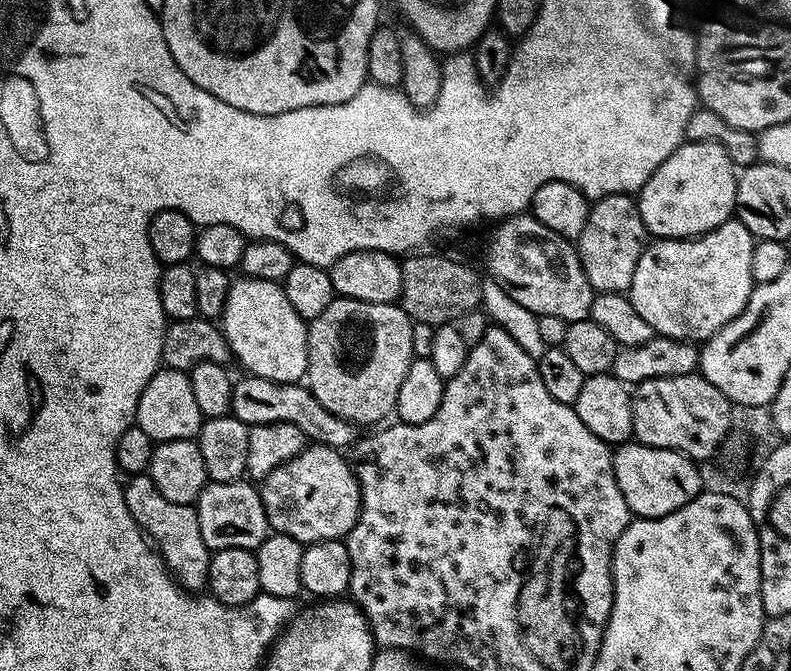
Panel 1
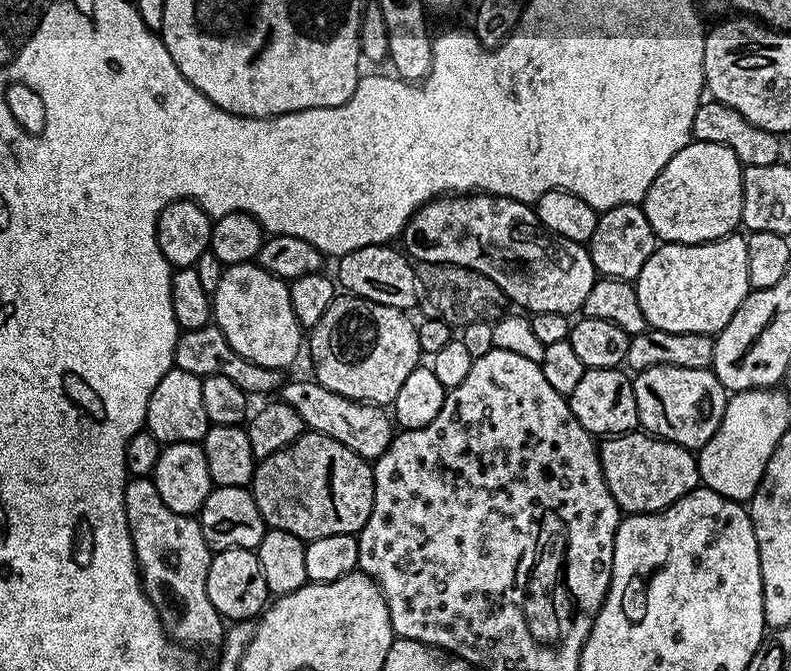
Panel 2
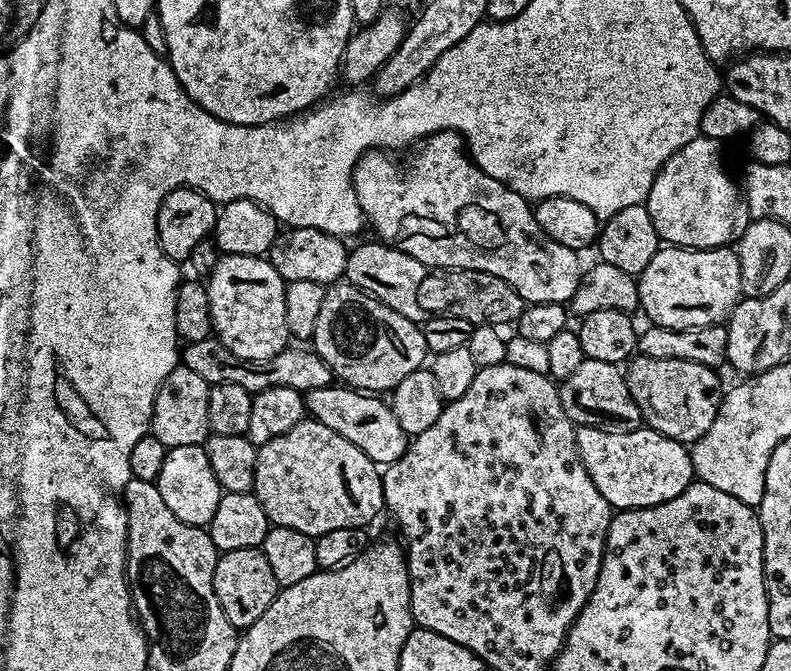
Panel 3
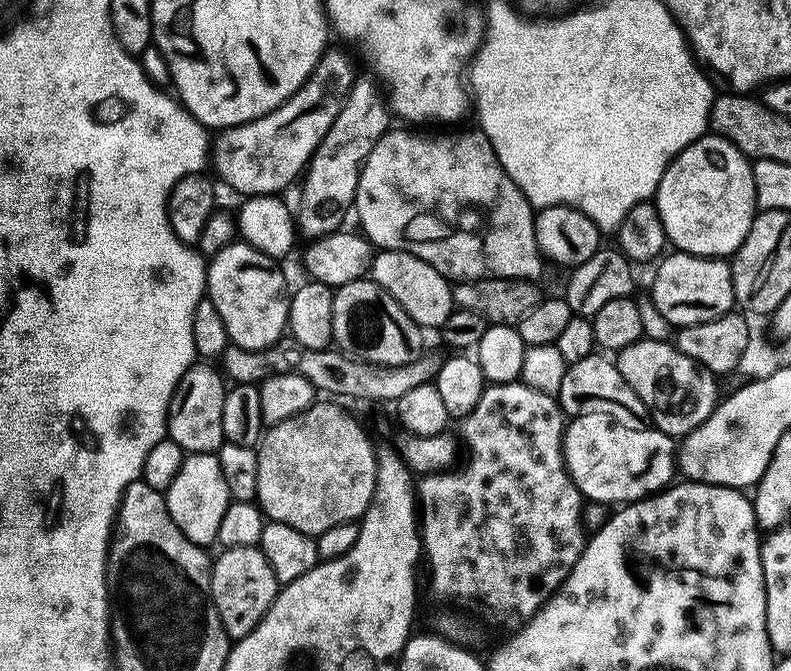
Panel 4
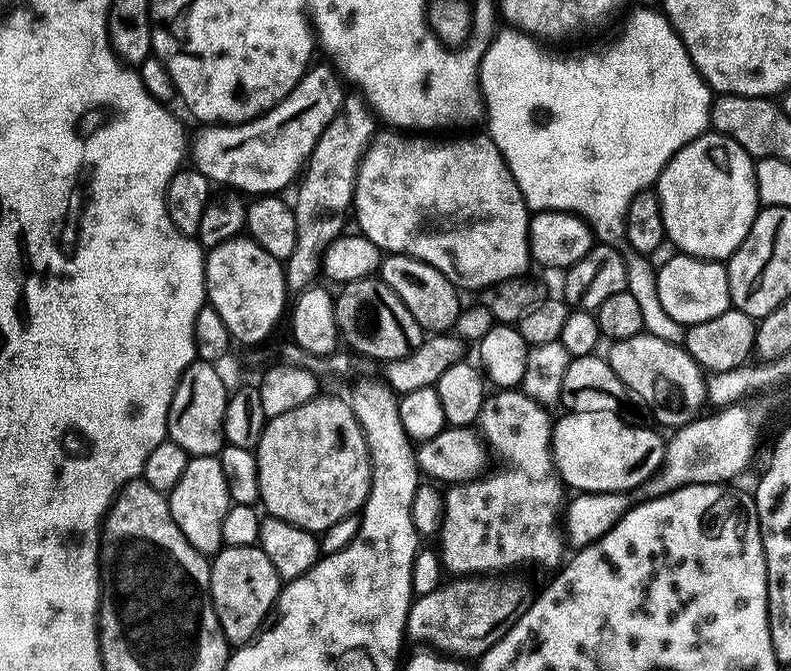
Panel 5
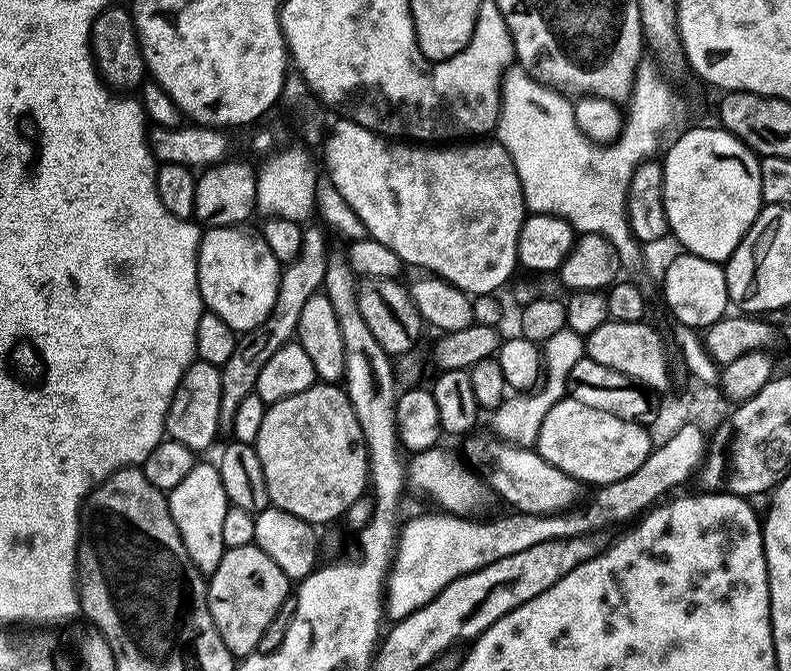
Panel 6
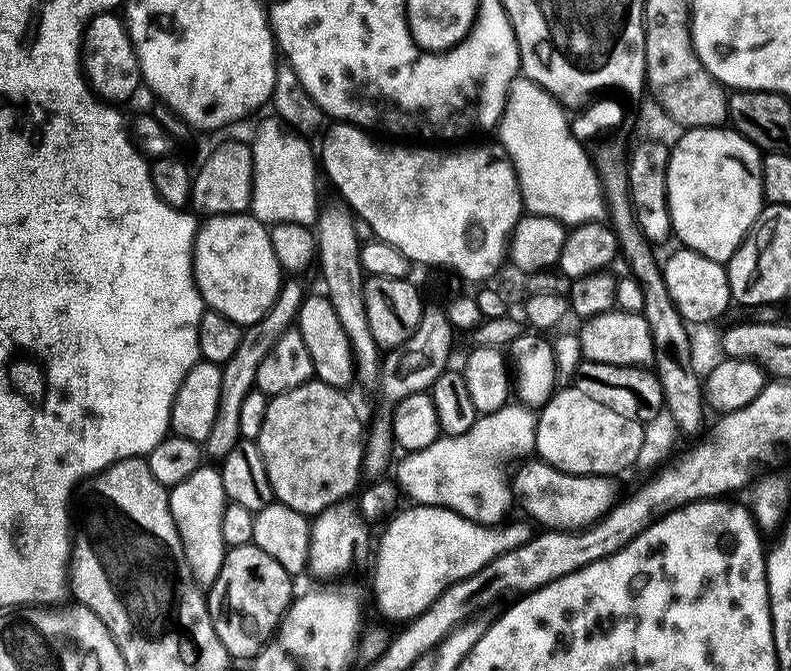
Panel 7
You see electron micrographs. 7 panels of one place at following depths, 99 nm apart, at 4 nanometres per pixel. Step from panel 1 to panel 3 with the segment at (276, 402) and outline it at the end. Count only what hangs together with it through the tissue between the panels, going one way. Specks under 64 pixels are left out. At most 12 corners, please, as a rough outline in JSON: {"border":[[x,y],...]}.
{"border":[[333,383],[306,393],[311,419],[378,466],[409,451],[391,403]]}

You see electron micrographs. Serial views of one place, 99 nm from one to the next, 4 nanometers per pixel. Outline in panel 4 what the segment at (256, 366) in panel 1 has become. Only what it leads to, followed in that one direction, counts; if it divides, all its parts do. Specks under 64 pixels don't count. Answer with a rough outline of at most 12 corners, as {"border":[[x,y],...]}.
{"border":[[243,242],[206,268],[229,341],[269,348],[289,293],[275,259]]}

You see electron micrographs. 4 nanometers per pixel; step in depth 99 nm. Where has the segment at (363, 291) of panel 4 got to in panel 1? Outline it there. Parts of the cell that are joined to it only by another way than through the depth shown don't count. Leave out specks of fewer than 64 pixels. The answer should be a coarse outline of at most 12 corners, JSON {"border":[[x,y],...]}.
{"border":[[333,300],[308,324],[306,387],[352,424],[393,415],[413,321]]}

